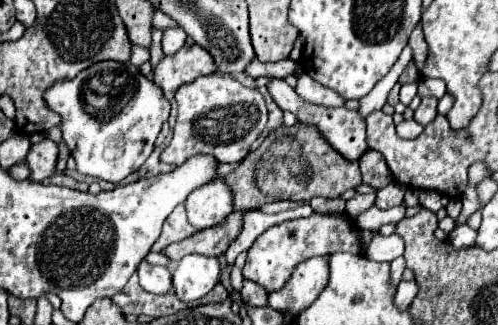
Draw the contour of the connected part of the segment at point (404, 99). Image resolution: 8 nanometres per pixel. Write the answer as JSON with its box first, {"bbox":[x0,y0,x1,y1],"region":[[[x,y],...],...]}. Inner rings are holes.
{"bbox":[399,82,418,106],"region":[[[418,82],[407,83],[401,86],[399,100],[405,106],[409,106],[412,99],[417,95]]]}

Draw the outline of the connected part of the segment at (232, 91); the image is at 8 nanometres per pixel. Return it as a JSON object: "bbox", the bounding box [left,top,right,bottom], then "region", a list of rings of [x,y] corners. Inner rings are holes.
{"bbox":[160,73,266,167],"region":[[[226,73],[198,77],[194,83],[178,89],[178,121],[172,141],[162,151],[160,161],[178,167],[190,157],[206,153],[218,163],[238,163],[246,157],[250,145],[262,133],[266,121],[266,103],[258,89],[248,89]]]}

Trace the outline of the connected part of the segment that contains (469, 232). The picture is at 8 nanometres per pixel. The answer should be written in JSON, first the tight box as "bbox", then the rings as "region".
{"bbox":[448,225,476,249],"region":[[[460,225],[456,227],[450,235],[448,235],[450,243],[456,247],[456,249],[466,249],[466,247],[472,247],[474,241],[476,241],[476,229],[468,227],[468,225]]]}

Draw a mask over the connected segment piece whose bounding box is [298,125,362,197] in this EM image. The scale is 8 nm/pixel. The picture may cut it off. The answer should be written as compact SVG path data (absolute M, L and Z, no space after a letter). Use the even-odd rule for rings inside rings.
M316 125L302 127L298 139L304 143L302 157L312 163L312 179L308 183L310 197L340 197L344 191L362 183L358 163L346 161L320 135Z

